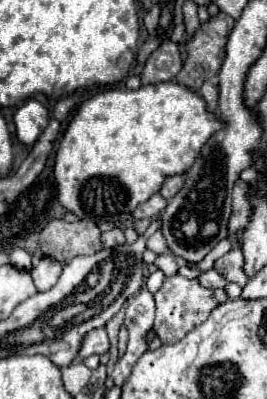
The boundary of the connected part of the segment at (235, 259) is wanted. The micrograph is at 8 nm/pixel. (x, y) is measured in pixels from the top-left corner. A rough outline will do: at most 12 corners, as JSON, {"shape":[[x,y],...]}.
{"shape":[[233,247],[215,261],[227,281],[241,287],[249,281],[243,273],[243,251]]}

